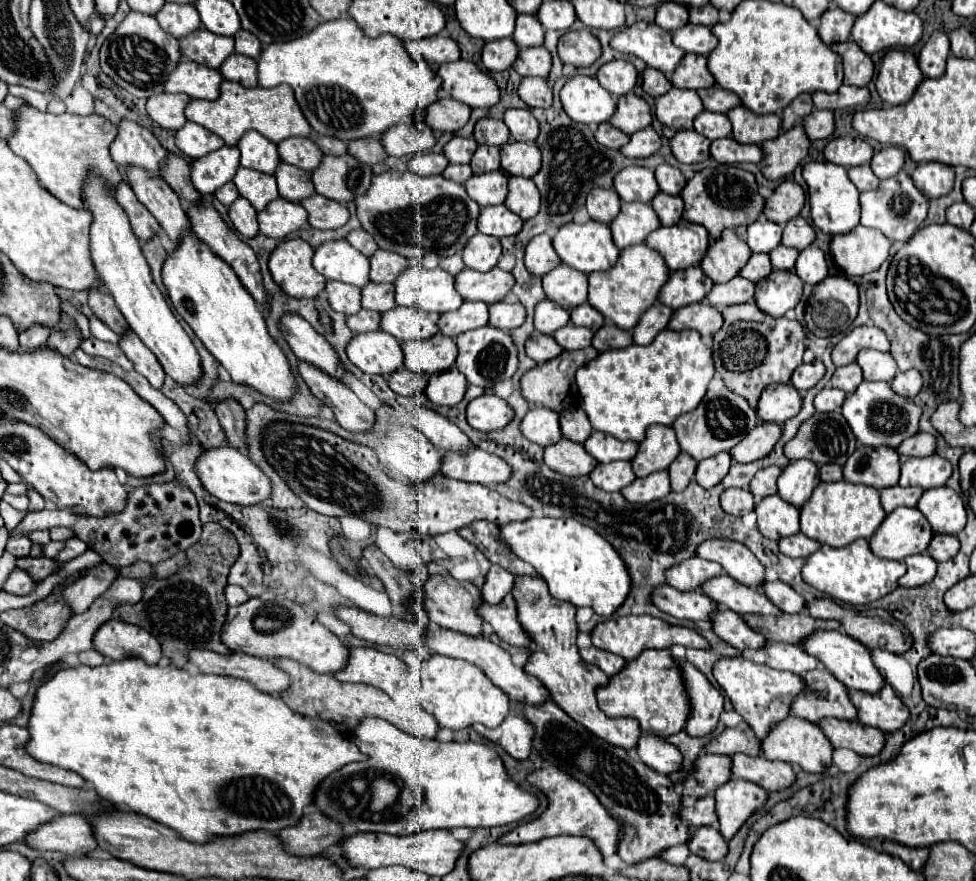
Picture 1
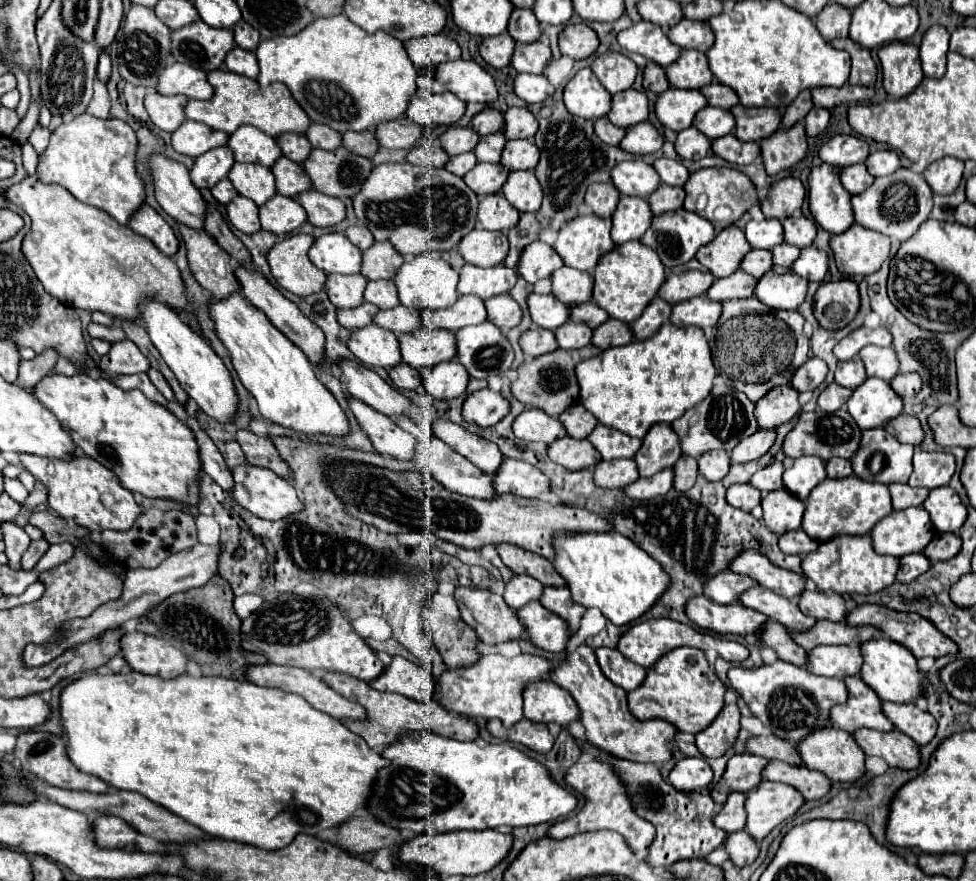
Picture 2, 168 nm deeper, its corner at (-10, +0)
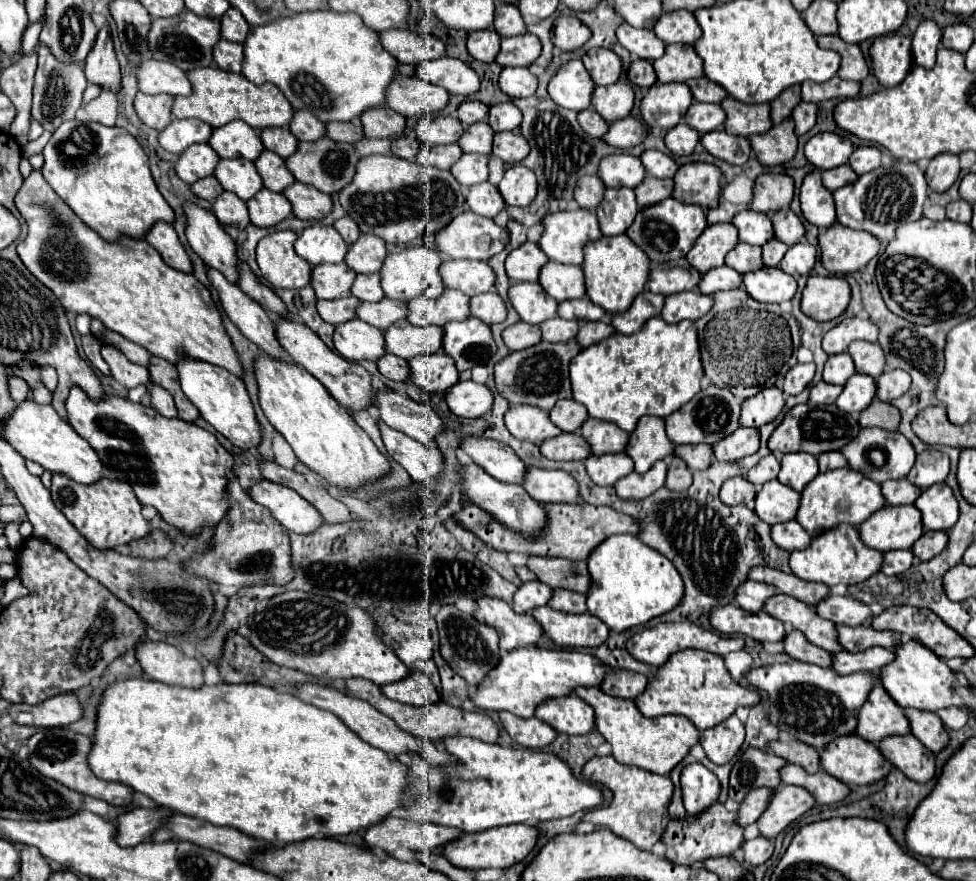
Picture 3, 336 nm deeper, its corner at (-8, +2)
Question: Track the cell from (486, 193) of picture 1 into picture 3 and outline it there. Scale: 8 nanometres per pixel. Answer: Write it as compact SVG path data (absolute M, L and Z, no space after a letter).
M463 154L461 160L453 164L451 174L465 188L471 188L479 182L487 182L489 180L487 156L483 156L483 154Z

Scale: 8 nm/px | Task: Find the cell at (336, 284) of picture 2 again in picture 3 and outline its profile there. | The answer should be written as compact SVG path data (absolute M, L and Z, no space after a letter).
M319 264L313 268L311 286L315 288L317 298L335 300L351 294L351 286L357 278L357 272L347 264Z

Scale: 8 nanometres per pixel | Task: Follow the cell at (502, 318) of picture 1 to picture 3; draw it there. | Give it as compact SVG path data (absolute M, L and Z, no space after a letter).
M491 290L487 294L479 294L471 298L471 316L487 324L497 324L507 318L507 306L501 300L501 296L495 290Z

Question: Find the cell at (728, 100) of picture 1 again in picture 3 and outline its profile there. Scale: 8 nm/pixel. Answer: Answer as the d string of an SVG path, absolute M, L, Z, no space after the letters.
M697 78L697 80L691 80L687 84L689 84L691 92L693 92L693 98L699 100L699 102L721 104L723 98L727 98L727 92L719 84L711 82L709 78Z

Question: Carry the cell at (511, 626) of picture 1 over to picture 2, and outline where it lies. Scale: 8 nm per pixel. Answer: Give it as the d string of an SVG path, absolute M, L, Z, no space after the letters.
M529 602L525 608L517 610L519 618L527 628L527 638L547 652L563 652L571 638L569 624L541 606L541 602Z

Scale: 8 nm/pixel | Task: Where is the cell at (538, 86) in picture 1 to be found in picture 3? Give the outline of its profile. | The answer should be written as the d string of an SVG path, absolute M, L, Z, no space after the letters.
M503 68L499 86L509 98L527 98L537 90L537 76L529 68Z

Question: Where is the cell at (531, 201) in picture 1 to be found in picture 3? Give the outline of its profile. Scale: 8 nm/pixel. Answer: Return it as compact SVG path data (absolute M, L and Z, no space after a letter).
M515 164L505 170L503 180L499 182L499 192L507 206L529 206L537 194L535 174L531 174L527 166Z

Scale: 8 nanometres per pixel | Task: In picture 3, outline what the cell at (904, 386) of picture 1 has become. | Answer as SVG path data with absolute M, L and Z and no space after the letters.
M887 370L877 378L877 398L895 400L911 386L911 376L905 370Z

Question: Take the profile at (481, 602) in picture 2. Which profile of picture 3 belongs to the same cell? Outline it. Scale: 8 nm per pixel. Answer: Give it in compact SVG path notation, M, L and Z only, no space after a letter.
M479 598L475 620L497 630L501 650L533 646L543 634L541 626L533 616L515 614L515 610L499 598Z

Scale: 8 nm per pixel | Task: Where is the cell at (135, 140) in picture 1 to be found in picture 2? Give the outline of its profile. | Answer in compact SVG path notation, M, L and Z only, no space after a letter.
M153 154L149 158L151 162L151 174L155 180L155 196L161 204L161 208L179 224L185 224L193 230L205 230L205 214L207 214L207 204L201 196L201 192L193 186L193 182L189 180L189 170L175 160L169 160L165 156L157 156Z

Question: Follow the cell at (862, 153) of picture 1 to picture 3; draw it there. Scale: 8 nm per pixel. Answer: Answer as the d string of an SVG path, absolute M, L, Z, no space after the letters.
M815 134L807 144L805 144L805 156L807 160L817 166L819 170L829 170L837 168L849 162L855 146L849 138L839 136L839 134Z

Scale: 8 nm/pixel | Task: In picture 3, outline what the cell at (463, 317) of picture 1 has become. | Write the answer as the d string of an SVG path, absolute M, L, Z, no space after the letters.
M445 288L443 294L433 302L427 296L417 296L409 302L407 320L415 326L443 326L453 320L469 318L469 298L459 290Z

